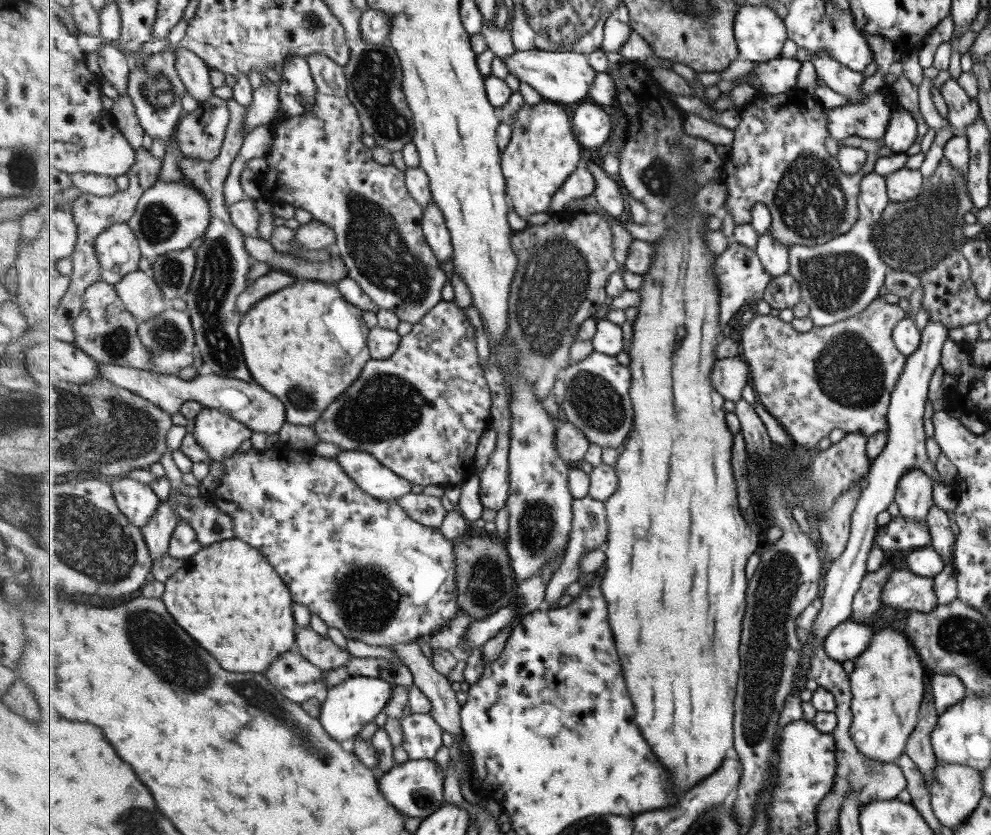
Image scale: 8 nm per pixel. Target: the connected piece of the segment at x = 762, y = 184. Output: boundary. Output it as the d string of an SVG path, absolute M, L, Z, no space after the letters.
M792 90L788 93L783 93L779 95L771 96L760 96L752 104L749 104L745 109L741 111L741 120L739 124L734 129L735 131L735 140L731 148L733 148L733 156L729 160L725 160L724 170L722 171L721 179L723 183L727 186L727 197L723 207L725 210L730 210L734 224L749 224L752 218L752 208L756 205L757 202L765 203L772 212L772 235L780 240L786 247L793 246L793 244L802 244L802 245L811 245L815 246L816 244L823 244L839 235L844 235L853 227L857 222L858 214L858 199L859 191L861 190L861 180L862 176L866 175L868 172L874 170L875 161L879 158L877 157L877 149L881 146L882 139L876 138L875 140L865 140L864 138L853 136L849 138L849 146L855 146L855 148L860 148L865 151L865 162L861 165L861 168L855 172L855 174L845 174L841 172L839 166L837 166L837 160L831 158L825 150L825 138L827 138L827 129L828 129L828 116L825 116L823 108L811 98L807 98L807 92L803 90Z

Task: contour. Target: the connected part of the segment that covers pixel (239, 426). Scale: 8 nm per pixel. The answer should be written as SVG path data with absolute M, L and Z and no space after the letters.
M204 407L194 420L194 439L209 454L212 462L223 463L231 459L243 447L243 443L250 443L255 434L254 430L237 421L229 413L216 408Z

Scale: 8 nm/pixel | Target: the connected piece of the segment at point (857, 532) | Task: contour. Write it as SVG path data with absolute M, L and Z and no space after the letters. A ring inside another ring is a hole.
M928 322L920 332L920 341L917 348L906 356L904 367L899 378L895 381L890 394L890 401L886 411L887 441L883 451L877 458L870 461L870 468L866 474L865 486L859 492L859 499L850 514L850 531L843 552L833 562L828 563L823 574L823 594L820 596L820 609L812 622L812 636L816 640L823 640L835 625L848 618L851 614L853 595L865 576L865 560L874 534L877 531L875 515L885 511L890 503L894 502L894 491L897 488L897 479L907 470L917 468L929 479L943 484L943 479L935 472L934 464L929 462L925 454L926 437L923 431L923 410L927 396L927 383L933 370L939 367L940 350L947 336L947 329L938 322Z

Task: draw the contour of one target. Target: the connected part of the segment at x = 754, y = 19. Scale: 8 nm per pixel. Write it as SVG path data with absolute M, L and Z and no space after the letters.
M742 3L737 12L734 33L741 60L767 62L779 58L787 42L785 22L773 8Z

